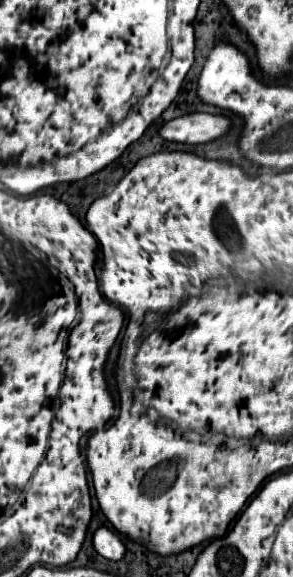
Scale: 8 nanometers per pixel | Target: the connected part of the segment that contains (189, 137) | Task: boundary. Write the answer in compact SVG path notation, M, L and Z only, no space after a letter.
M193 112L167 122L161 128L161 136L169 142L207 144L211 140L225 136L231 130L231 124L231 118L225 114Z

